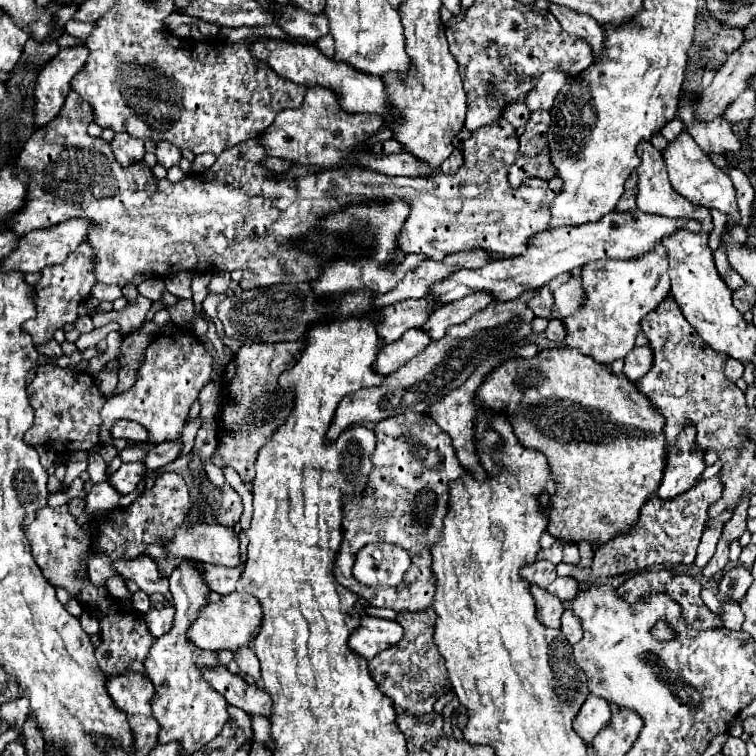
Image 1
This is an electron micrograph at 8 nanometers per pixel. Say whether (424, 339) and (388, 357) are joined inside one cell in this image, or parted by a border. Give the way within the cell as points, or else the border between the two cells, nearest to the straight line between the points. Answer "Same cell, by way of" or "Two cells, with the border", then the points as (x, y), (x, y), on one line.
Same cell, by way of (406, 352)

